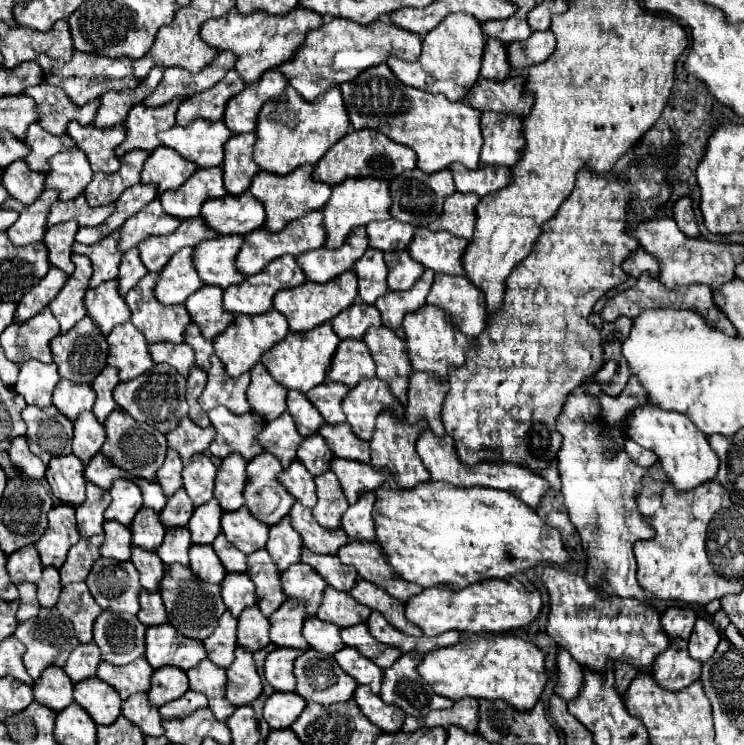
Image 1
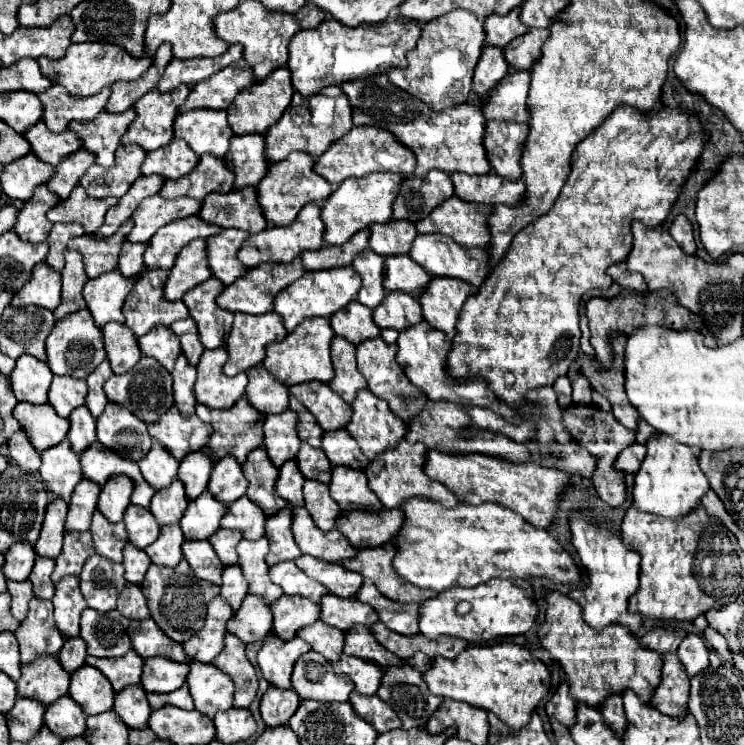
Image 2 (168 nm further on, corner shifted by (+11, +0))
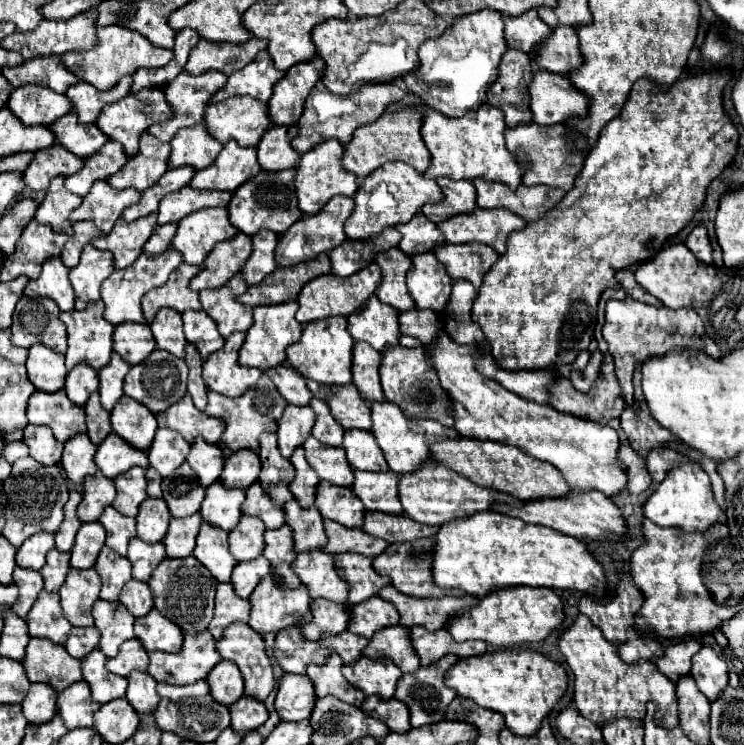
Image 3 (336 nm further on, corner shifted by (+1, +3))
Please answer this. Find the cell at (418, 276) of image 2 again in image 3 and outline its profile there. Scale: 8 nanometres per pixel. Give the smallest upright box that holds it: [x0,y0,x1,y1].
[406,251,452,313]

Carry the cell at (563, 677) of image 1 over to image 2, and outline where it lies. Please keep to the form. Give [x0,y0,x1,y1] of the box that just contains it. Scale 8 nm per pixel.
[546,682,576,728]

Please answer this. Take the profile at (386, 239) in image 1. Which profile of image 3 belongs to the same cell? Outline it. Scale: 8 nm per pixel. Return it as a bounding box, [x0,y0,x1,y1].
[396,213,444,255]

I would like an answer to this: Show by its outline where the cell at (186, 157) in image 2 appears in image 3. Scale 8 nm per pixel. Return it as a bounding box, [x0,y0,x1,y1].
[168,123,222,169]

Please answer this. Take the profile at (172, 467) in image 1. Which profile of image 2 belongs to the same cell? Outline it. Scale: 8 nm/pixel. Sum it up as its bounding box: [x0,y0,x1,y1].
[138,440,178,490]

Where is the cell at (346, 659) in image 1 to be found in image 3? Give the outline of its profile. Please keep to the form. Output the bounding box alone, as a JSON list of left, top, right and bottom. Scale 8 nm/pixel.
[342,657,402,699]

